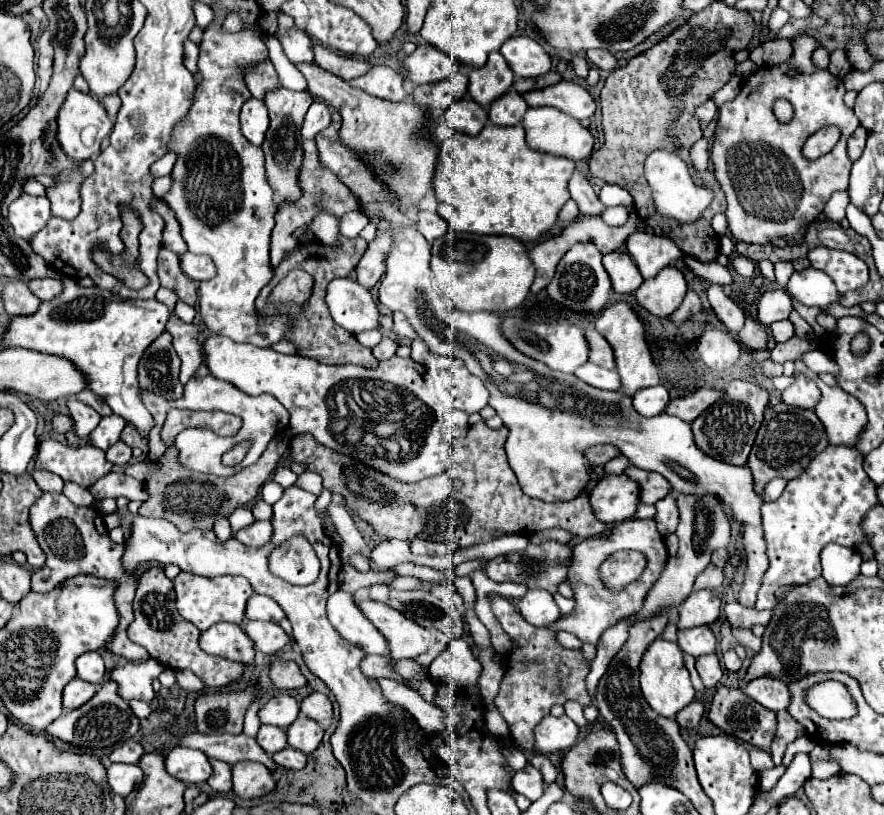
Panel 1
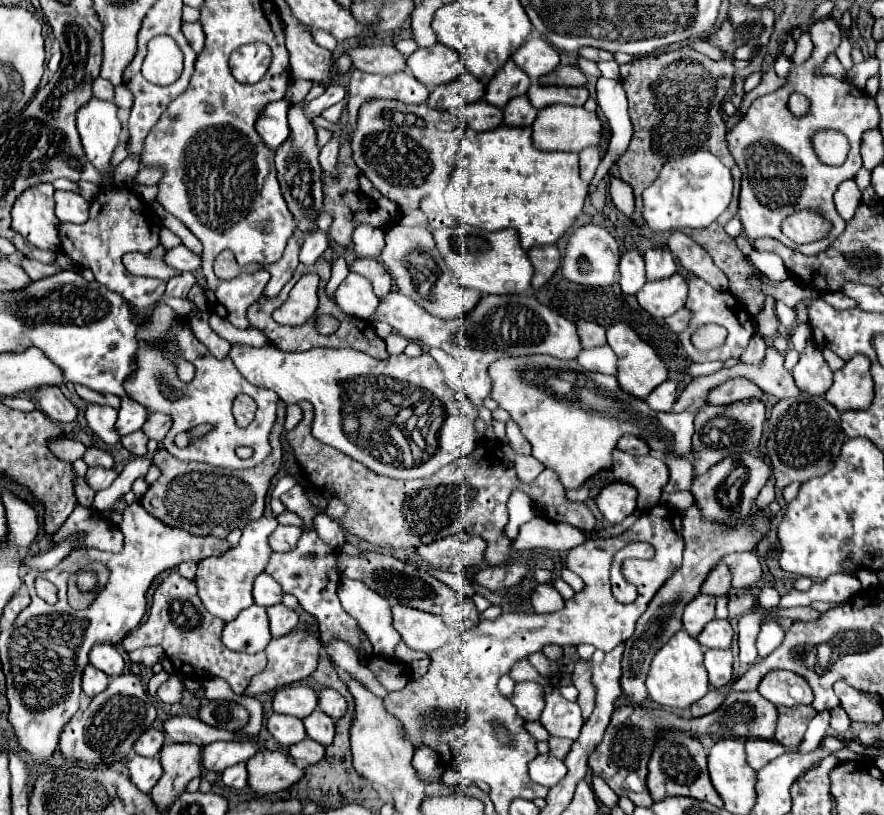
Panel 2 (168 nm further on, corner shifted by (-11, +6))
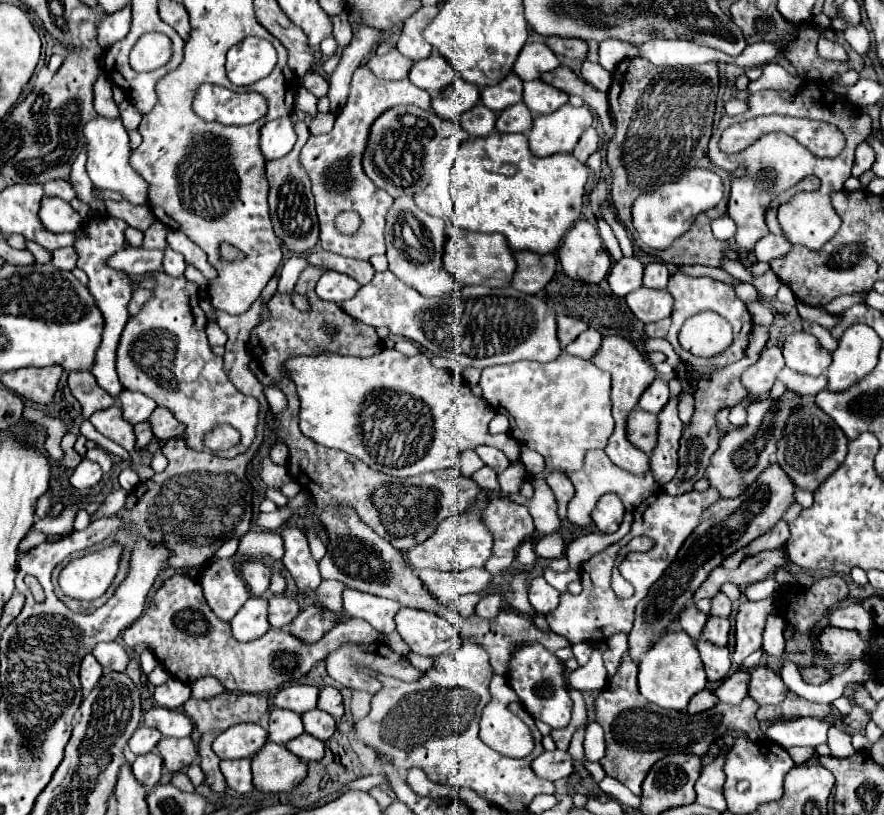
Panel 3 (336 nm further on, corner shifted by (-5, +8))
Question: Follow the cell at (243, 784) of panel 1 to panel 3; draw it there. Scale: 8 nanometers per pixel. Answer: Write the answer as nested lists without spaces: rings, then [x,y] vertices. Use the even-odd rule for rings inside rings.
[[[267,741],[251,759],[253,785],[263,793],[293,791],[307,777],[307,763],[293,755],[285,745]]]

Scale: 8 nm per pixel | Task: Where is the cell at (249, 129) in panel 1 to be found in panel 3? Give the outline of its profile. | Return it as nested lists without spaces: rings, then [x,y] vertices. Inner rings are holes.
[[[281,117],[275,121],[269,121],[263,129],[261,129],[261,151],[265,155],[267,161],[285,157],[287,153],[291,153],[293,145],[297,141],[297,135],[293,131],[293,123],[291,117]]]

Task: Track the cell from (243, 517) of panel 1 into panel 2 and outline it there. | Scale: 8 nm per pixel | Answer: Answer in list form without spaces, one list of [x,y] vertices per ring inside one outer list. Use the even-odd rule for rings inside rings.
[[[259,517],[255,521],[251,521],[242,531],[242,535],[237,547],[231,549],[227,555],[223,557],[213,557],[213,559],[203,559],[197,565],[197,573],[195,573],[195,583],[197,583],[197,593],[199,599],[203,603],[203,607],[223,619],[223,621],[231,621],[239,615],[239,611],[247,609],[249,605],[253,605],[253,581],[259,573],[263,573],[265,563],[269,561],[271,549],[267,545],[267,535],[277,527],[277,521],[273,517]]]

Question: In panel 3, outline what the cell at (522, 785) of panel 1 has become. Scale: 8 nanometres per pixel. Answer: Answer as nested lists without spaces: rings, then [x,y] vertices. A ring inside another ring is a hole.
[[[545,751],[533,761],[533,771],[549,781],[557,781],[569,777],[573,773],[573,759],[569,751]]]

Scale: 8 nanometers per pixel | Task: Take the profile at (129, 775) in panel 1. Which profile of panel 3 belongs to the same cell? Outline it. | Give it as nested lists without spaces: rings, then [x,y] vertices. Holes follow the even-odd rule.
[[[151,751],[147,755],[135,757],[131,767],[133,767],[133,775],[141,781],[141,785],[145,785],[145,789],[151,789],[151,785],[157,785],[161,779],[163,759],[157,751]]]

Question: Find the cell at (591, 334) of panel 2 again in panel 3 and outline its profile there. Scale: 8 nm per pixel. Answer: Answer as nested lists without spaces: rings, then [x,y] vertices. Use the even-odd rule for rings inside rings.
[[[557,315],[557,337],[559,337],[561,347],[567,347],[571,341],[575,341],[575,337],[579,337],[579,333],[583,333],[587,327],[589,325],[579,319],[573,319],[567,315]]]

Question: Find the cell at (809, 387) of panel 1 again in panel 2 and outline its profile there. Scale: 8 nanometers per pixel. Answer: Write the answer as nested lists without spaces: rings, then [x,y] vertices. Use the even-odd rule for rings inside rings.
[[[813,341],[807,343],[803,355],[799,357],[799,363],[791,373],[795,377],[795,385],[807,395],[825,395],[833,381],[833,373],[829,371],[821,349]]]

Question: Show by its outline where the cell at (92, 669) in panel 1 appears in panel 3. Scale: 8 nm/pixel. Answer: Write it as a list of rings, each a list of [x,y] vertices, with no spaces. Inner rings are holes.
[[[113,641],[113,643],[103,643],[97,645],[93,649],[93,655],[97,657],[97,661],[111,671],[125,671],[127,663],[129,663],[129,653],[123,649],[121,643]]]

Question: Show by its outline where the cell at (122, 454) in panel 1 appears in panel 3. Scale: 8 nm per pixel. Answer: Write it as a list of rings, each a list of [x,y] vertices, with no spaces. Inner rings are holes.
[[[149,421],[135,425],[135,435],[137,435],[137,449],[143,449],[145,445],[149,445],[153,441],[153,431],[151,431]]]

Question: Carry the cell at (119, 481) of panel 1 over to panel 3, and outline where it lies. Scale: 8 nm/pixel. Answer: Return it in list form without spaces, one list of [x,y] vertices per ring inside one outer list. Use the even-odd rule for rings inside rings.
[[[83,459],[79,465],[77,465],[77,469],[75,469],[75,473],[73,473],[73,477],[71,477],[71,485],[75,487],[75,489],[89,489],[89,487],[95,487],[99,481],[101,481],[101,469],[99,469],[99,465],[95,465],[95,463],[91,463],[89,459]]]

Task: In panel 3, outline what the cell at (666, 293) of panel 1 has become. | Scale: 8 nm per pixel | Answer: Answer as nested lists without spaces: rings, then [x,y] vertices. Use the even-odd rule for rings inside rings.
[[[641,287],[635,293],[629,293],[625,297],[631,313],[641,321],[641,323],[653,323],[669,317],[673,299],[669,291],[657,291],[657,289],[647,289]]]

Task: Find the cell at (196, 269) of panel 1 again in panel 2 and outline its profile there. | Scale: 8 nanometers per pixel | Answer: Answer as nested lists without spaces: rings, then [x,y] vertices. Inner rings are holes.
[[[179,245],[179,247],[171,249],[171,251],[167,251],[165,261],[167,261],[167,265],[175,267],[177,271],[195,273],[201,267],[201,255],[189,251],[185,245]]]

